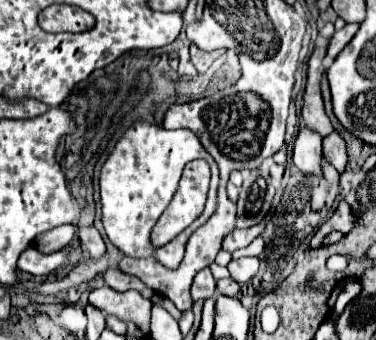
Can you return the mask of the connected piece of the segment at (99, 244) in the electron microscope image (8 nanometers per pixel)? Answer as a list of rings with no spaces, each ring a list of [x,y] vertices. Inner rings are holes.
[[[79,227],[77,237],[79,237],[79,241],[81,241],[81,245],[83,245],[83,249],[87,251],[89,257],[101,259],[105,255],[103,239],[101,239],[101,235],[95,227]]]

